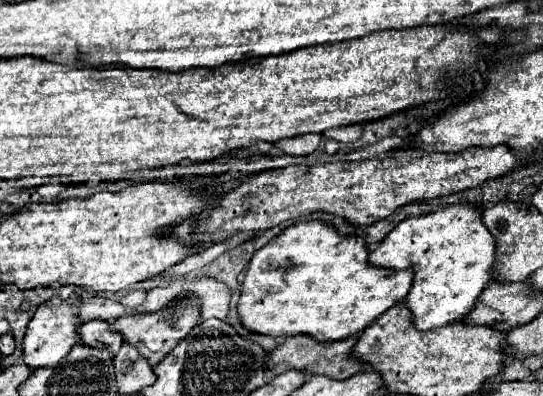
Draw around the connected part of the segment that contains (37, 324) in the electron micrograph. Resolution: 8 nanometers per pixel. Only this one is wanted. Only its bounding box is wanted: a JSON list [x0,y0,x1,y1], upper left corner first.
[23,295,81,371]

